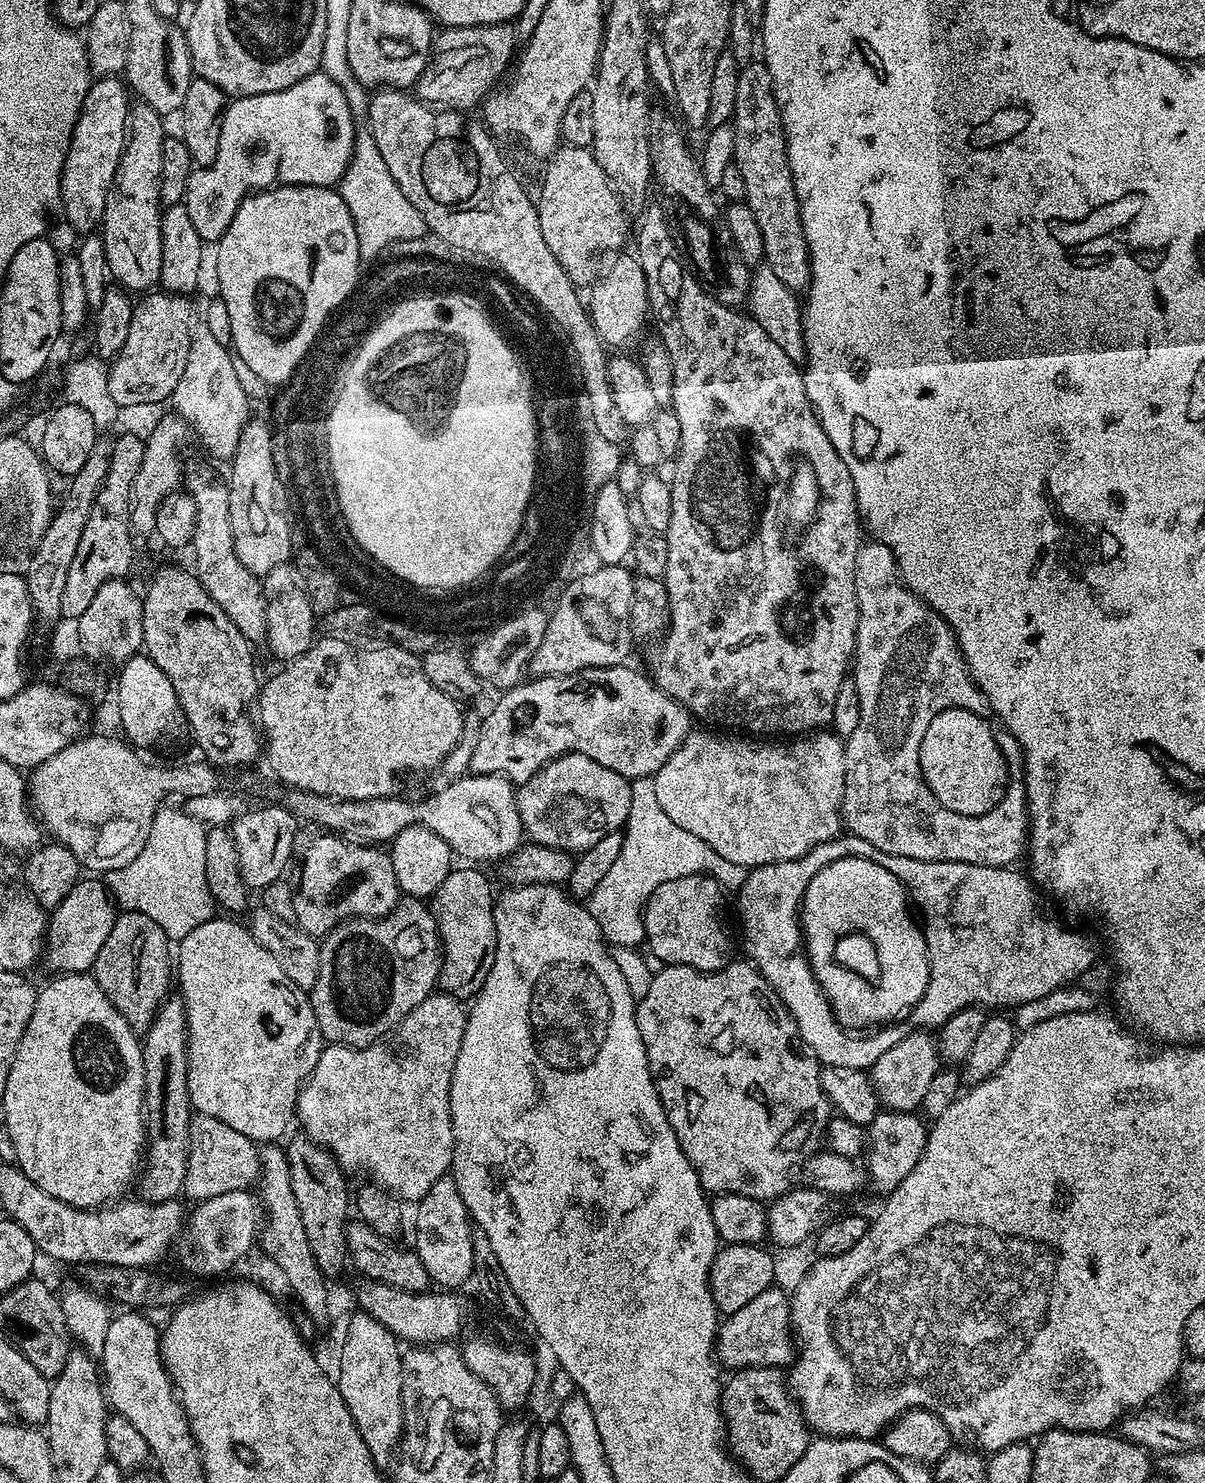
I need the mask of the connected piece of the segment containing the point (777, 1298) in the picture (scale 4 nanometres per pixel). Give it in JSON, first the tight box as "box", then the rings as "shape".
{"box":[715,1286,794,1370],"shape":[[[779,1286],[767,1288],[762,1294],[758,1294],[758,1298],[746,1302],[742,1310],[723,1317],[716,1334],[715,1359],[725,1369],[728,1367],[728,1370],[787,1365],[794,1356],[791,1322],[792,1310],[789,1293],[783,1292]]]}

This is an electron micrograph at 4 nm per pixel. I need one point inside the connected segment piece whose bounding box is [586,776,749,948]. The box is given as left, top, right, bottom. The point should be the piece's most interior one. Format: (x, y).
(654, 850)

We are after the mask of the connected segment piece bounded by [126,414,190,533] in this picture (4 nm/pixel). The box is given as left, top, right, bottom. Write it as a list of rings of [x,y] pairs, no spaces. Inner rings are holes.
[[[165,414],[154,432],[144,440],[142,466],[138,466],[138,474],[134,474],[132,489],[126,494],[126,516],[137,533],[151,533],[155,529],[158,506],[168,493],[175,492],[181,487],[180,447],[187,442],[188,436],[190,437],[190,428],[179,416]]]

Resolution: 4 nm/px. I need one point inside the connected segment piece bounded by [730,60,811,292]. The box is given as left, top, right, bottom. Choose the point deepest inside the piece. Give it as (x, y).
(759, 145)

